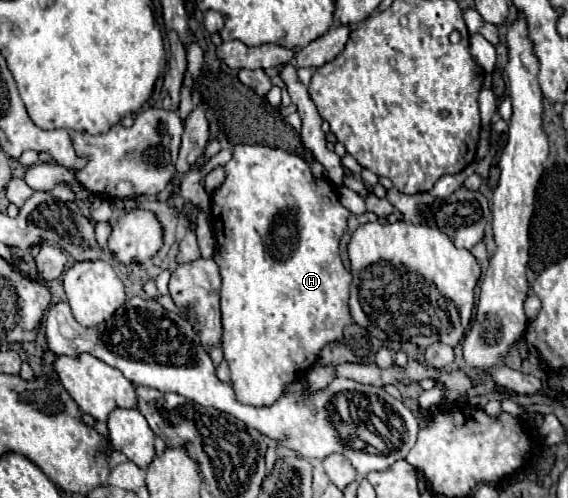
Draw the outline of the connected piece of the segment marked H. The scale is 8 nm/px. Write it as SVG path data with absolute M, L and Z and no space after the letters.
M235 144L231 160L223 168L225 182L213 192L211 204L217 240L213 260L223 278L221 342L237 400L269 406L285 392L285 384L305 376L315 366L321 348L341 340L345 326L353 322L349 314L351 272L339 258L339 242L351 212L341 206L337 188L327 178L315 178L309 164L297 154L261 144Z

